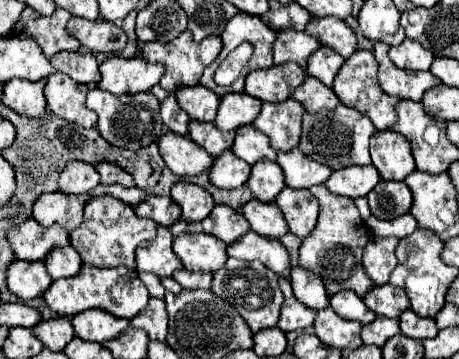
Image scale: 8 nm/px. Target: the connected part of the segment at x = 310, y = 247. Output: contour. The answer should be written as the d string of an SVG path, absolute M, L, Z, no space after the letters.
M325 184L313 186L311 194L319 200L321 212L319 212L319 220L317 220L315 230L301 244L299 264L305 270L319 274L325 284L325 290L329 294L335 294L341 290L353 290L359 298L363 298L365 292L373 286L373 282L369 280L369 276L365 274L363 264L361 264L363 248L369 242L369 228L361 220L351 198L331 194Z

